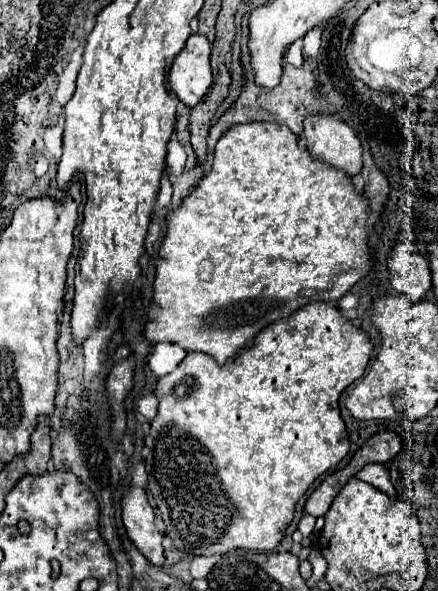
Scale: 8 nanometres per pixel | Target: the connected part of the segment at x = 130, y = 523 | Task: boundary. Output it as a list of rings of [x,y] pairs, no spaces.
[[[129,485],[121,499],[123,507],[123,525],[127,529],[129,539],[135,543],[135,547],[157,567],[165,563],[163,555],[163,535],[155,527],[155,513],[153,507],[149,505],[147,493],[143,487]]]

